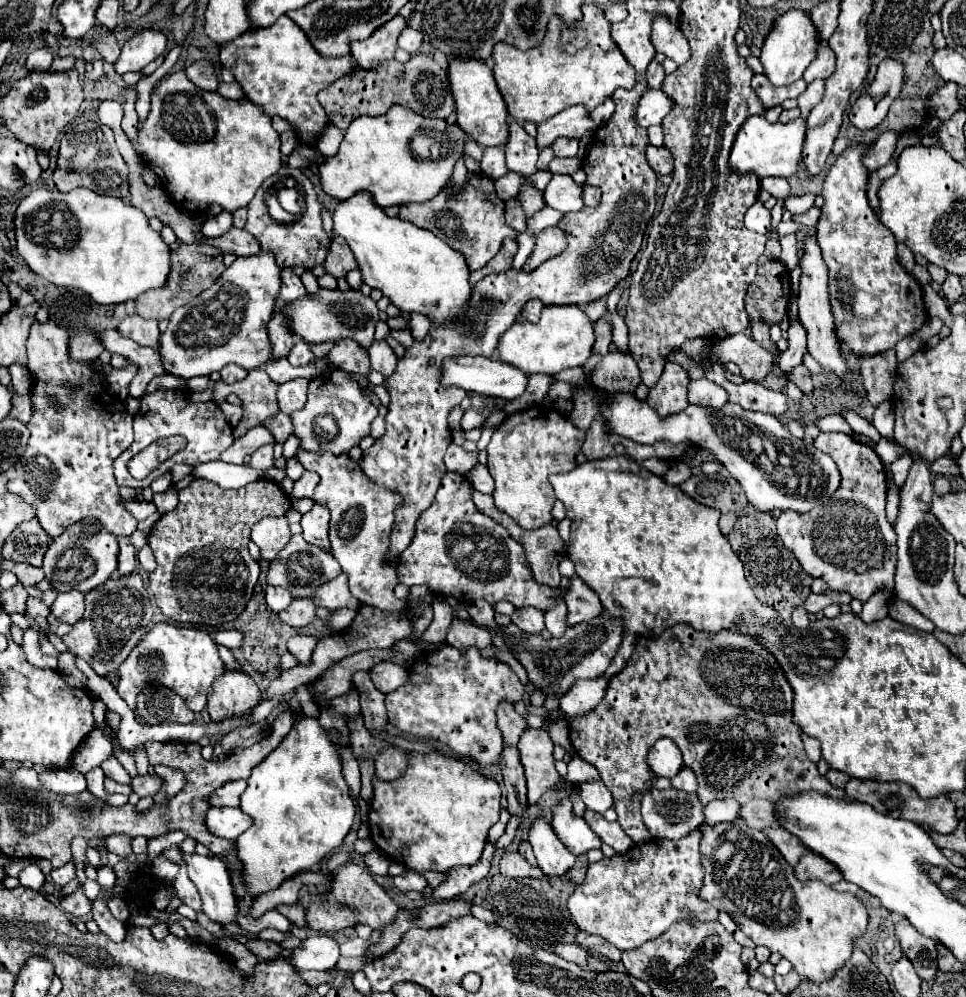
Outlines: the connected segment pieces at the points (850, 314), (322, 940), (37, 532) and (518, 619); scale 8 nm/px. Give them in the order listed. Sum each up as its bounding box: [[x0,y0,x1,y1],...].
[[816,145,928,357],[288,933,340,971],[2,519,48,567],[510,607,544,633]]

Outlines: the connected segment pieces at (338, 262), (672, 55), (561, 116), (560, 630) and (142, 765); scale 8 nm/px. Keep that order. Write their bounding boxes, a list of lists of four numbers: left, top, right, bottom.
[[324,235,356,277],[652,15,690,65],[536,105,598,151],[546,601,566,637],[130,745,149,775]]

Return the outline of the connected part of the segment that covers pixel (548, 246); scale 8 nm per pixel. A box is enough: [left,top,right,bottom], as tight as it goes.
[524,227,566,273]

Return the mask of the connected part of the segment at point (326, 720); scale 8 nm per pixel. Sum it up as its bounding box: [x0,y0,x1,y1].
[236,689,358,897]

